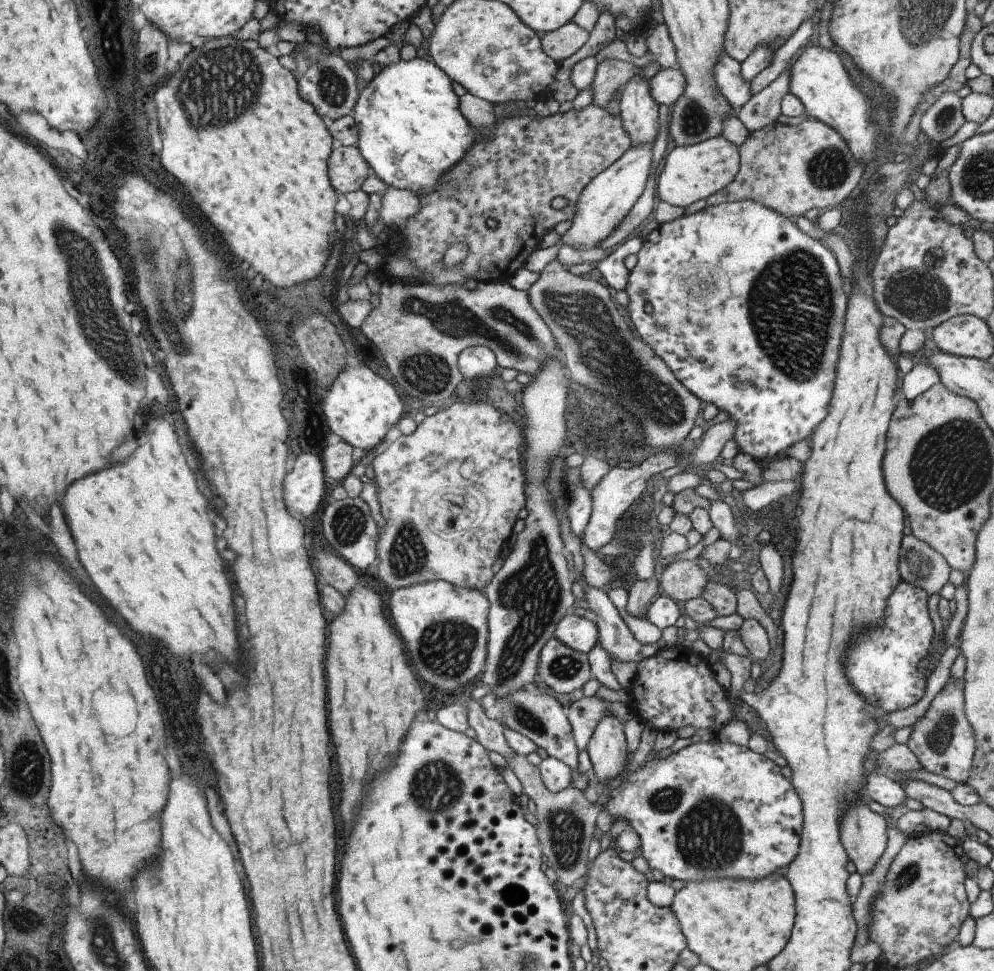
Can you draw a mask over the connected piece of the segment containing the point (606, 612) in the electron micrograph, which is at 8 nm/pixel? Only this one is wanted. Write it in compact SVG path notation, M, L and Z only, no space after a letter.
M583 576L581 581L578 583L585 587L585 595L583 598L587 601L587 608L595 613L595 624L598 630L598 641L601 648L603 648L605 651L605 654L607 654L609 657L610 663L611 661L614 661L615 663L638 663L640 660L651 657L657 651L665 647L661 638L653 642L652 645L641 644L632 635L632 632L627 628L623 620L619 617L617 610L609 601L605 591L587 585L584 582Z

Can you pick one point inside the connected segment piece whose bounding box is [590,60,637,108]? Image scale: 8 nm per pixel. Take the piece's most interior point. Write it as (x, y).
(611, 75)

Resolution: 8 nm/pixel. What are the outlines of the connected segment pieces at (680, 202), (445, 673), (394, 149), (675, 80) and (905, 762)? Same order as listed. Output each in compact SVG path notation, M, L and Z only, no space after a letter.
M722 136L686 147L671 148L664 157L665 162L660 166L655 178L655 194L663 202L681 208L719 192L733 180L739 168L738 147Z
M429 581L391 591L387 610L397 634L403 640L407 662L411 664L418 678L427 682L431 688L443 692L460 692L465 684L478 678L486 657L488 627L488 599L482 592L453 586L447 581Z
M415 57L411 61L406 62L399 60L396 63L382 68L379 74L374 75L369 81L369 84L364 86L363 90L361 90L361 94L356 98L350 115L354 118L358 130L359 137L357 149L361 153L361 156L367 161L372 174L377 176L385 186L412 192L415 196L428 195L438 188L442 180L442 175L449 173L476 143L476 132L469 126L465 117L458 109L458 97L453 93L450 81L450 78L441 69L431 64L431 62Z
M675 67L659 69L648 80L649 96L658 105L669 107L672 102L683 92L684 78Z
M895 743L878 754L875 761L877 764L875 775L887 775L895 771L904 773L909 770L923 770L921 763L906 744Z

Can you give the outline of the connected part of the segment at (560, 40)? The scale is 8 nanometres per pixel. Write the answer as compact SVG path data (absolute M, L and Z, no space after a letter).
M573 21L562 24L555 30L541 34L541 50L556 63L571 56L587 40L588 33Z

